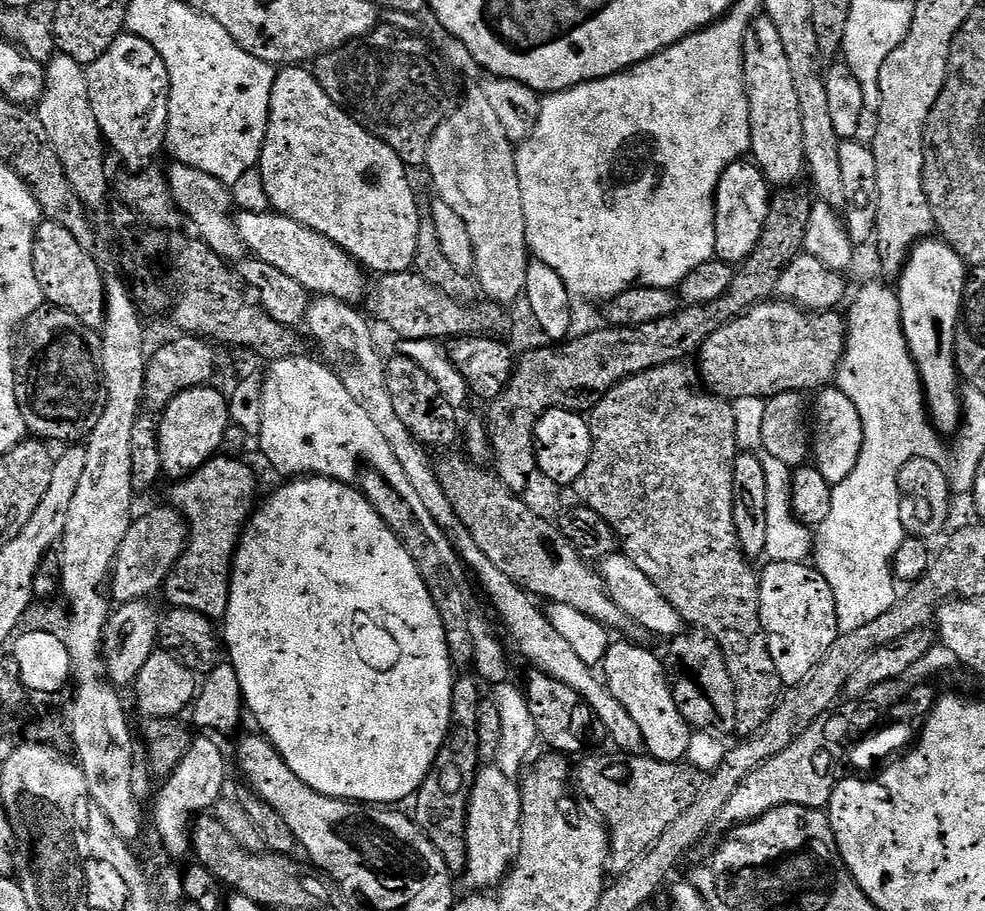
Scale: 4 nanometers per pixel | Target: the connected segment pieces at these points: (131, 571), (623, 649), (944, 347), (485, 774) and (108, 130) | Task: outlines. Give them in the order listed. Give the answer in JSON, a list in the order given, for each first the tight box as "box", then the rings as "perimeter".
[{"box":[110,507,186,605],"perimeter":[[[167,507],[152,508],[148,516],[137,515],[128,528],[126,538],[122,538],[110,577],[110,596],[117,605],[151,597],[151,592],[159,593],[180,561],[186,543],[186,521],[175,507]]]},{"box":[602,642,693,764],"perimeter":[[[632,642],[624,643],[628,644],[609,643],[602,661],[603,683],[613,698],[625,707],[626,714],[638,724],[647,755],[667,764],[683,761],[693,733],[675,705],[670,676],[668,680],[659,658],[650,649],[635,648]]]},{"box":[898,239,969,372],"perimeter":[[[943,239],[921,240],[912,249],[898,277],[898,295],[901,322],[917,372],[950,370],[950,362],[955,360],[956,334],[969,276],[969,269],[962,257]]]},{"box":[468,766,522,890],"perimeter":[[[495,766],[481,767],[476,773],[476,785],[468,803],[468,876],[477,884],[477,889],[488,890],[508,875],[516,856],[520,853],[520,819],[522,798],[520,784]]]},{"box":[87,34,168,170],"perimeter":[[[121,34],[115,42],[108,47],[106,54],[99,56],[95,62],[87,65],[88,93],[94,110],[94,118],[100,127],[101,137],[132,167],[132,170],[144,170],[160,148],[166,144],[166,129],[168,126],[168,60],[162,55],[160,49],[152,45],[151,39],[143,40],[140,36]]]}]

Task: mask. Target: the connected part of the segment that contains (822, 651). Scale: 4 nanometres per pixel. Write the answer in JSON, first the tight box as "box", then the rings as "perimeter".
{"box":[760,562,841,686],"perimeter":[[[768,562],[765,563],[760,577],[760,613],[765,624],[768,624],[769,635],[772,635],[772,645],[768,652],[773,655],[774,666],[784,686],[800,684],[816,669],[816,663],[826,654],[826,650],[841,631],[836,617],[836,602],[834,594],[828,585],[828,579],[824,577],[811,563],[803,562]]]}

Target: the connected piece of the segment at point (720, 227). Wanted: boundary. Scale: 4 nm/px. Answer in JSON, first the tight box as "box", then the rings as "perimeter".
{"box":[715,163,770,266],"perimeter":[[[755,163],[731,164],[716,187],[716,254],[715,259],[739,266],[762,238],[770,211],[770,185]]]}

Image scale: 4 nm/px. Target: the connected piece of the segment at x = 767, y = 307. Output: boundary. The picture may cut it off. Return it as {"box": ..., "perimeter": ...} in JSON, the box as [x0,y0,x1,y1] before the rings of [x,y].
{"box":[698,298,846,398],"perimeter":[[[773,298],[710,334],[698,359],[707,387],[715,395],[771,398],[780,392],[804,394],[807,388],[820,390],[831,385],[845,351],[846,320],[839,311],[805,312],[795,303]]]}

